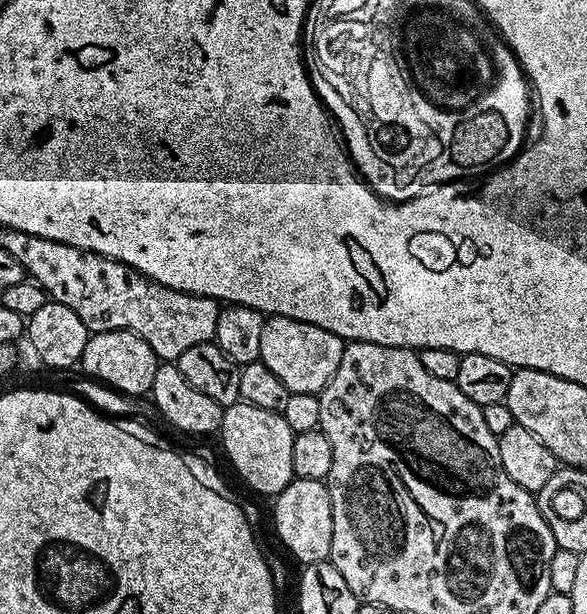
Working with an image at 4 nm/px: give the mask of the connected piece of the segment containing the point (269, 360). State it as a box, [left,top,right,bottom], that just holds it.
[260,315,346,395]

